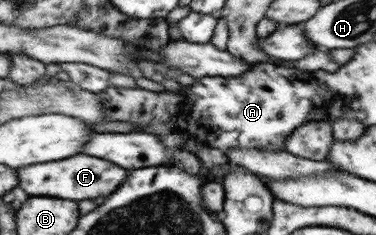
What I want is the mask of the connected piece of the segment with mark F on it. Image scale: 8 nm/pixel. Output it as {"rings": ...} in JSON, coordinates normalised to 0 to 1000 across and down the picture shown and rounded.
{"rings":[[[207,660],[197,677],[170,677],[149,694],[112,694],[101,711],[64,711],[53,719],[56,796],[77,834],[165,838],[165,847],[261,847],[261,838],[293,838],[309,821],[335,770],[340,770],[340,719],[266,668],[245,660]]]}

